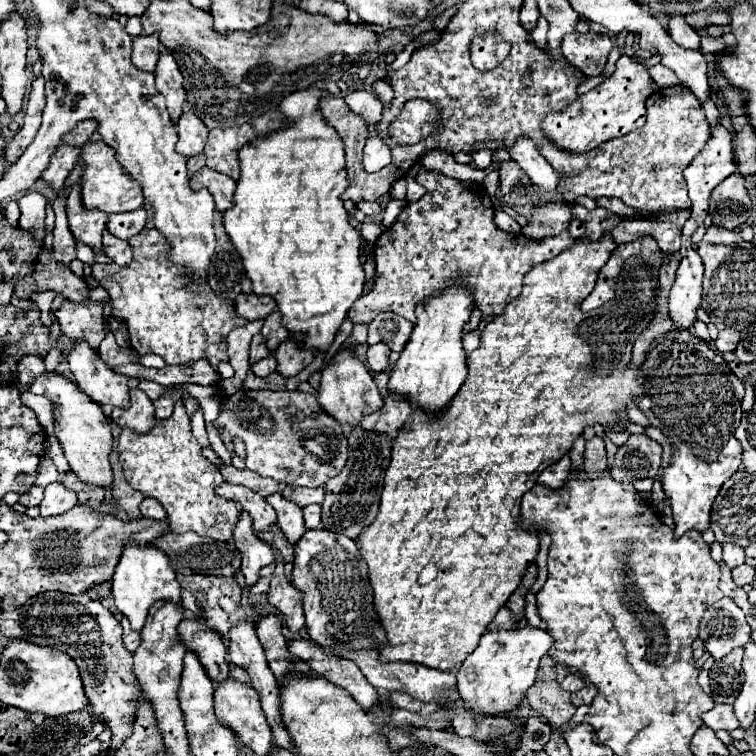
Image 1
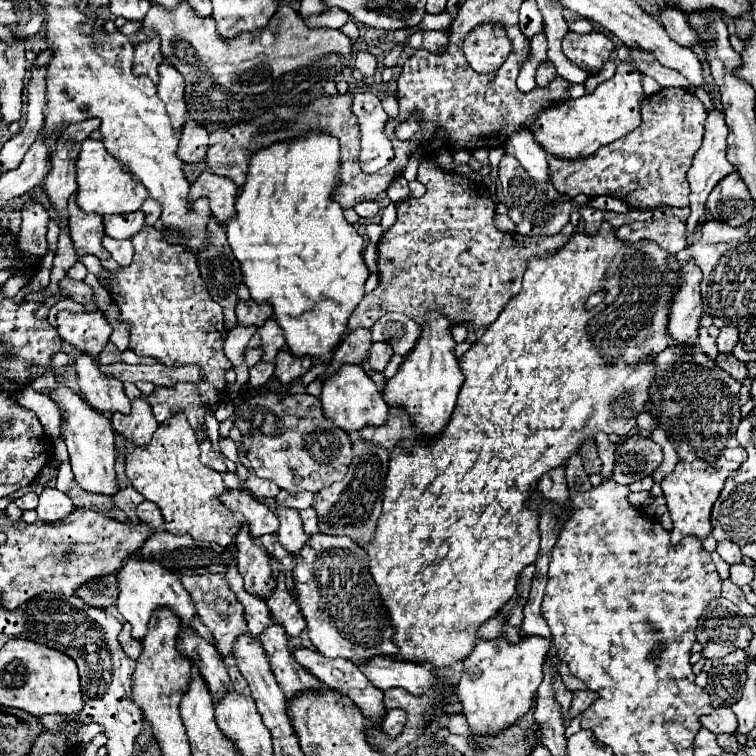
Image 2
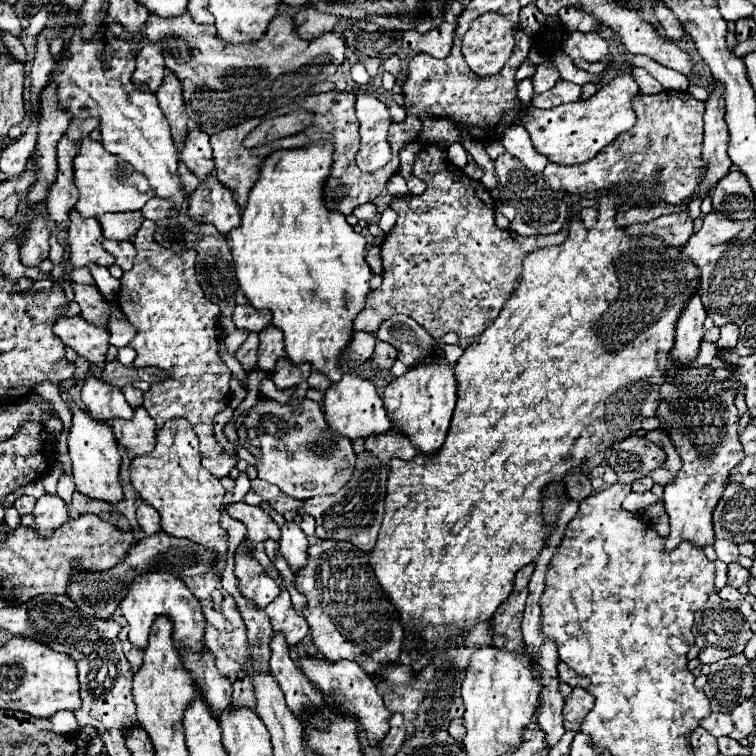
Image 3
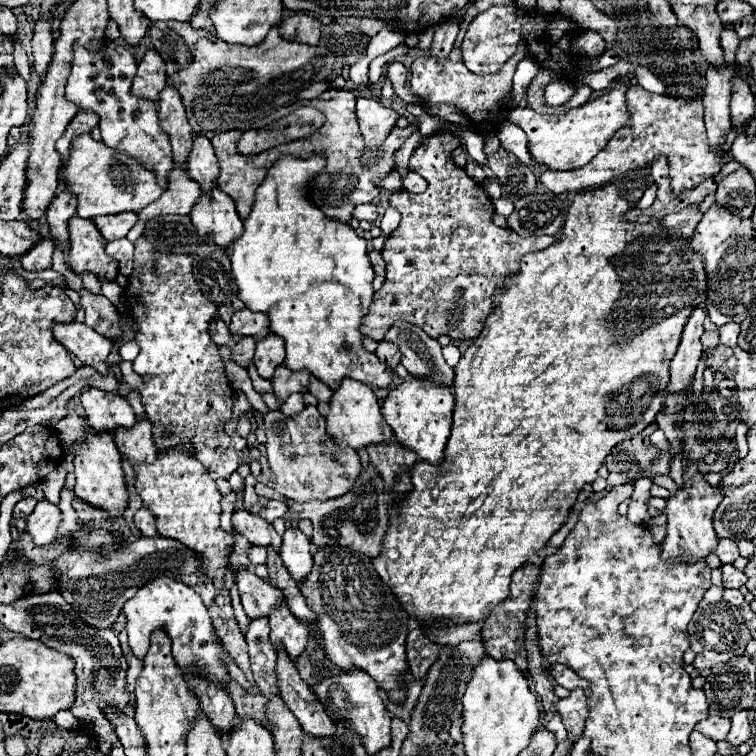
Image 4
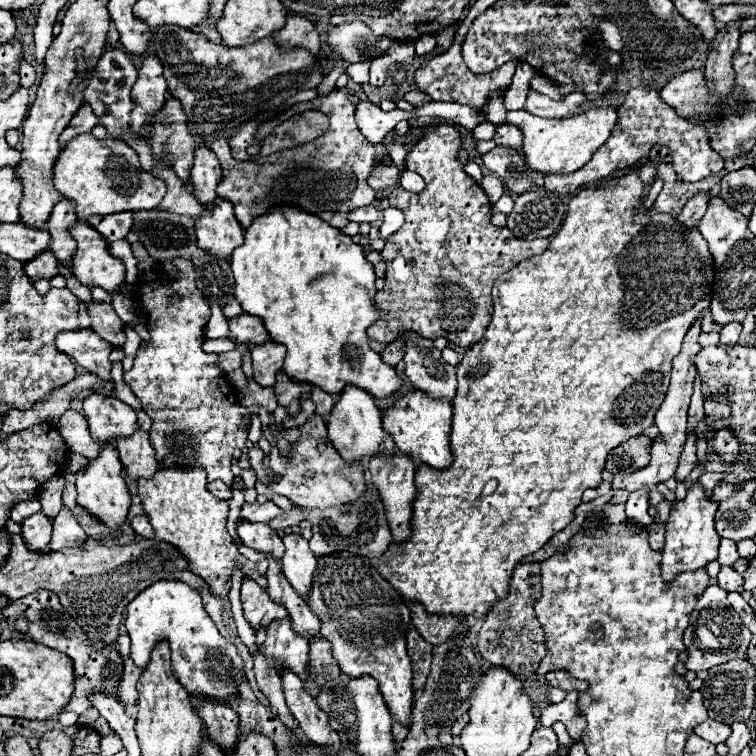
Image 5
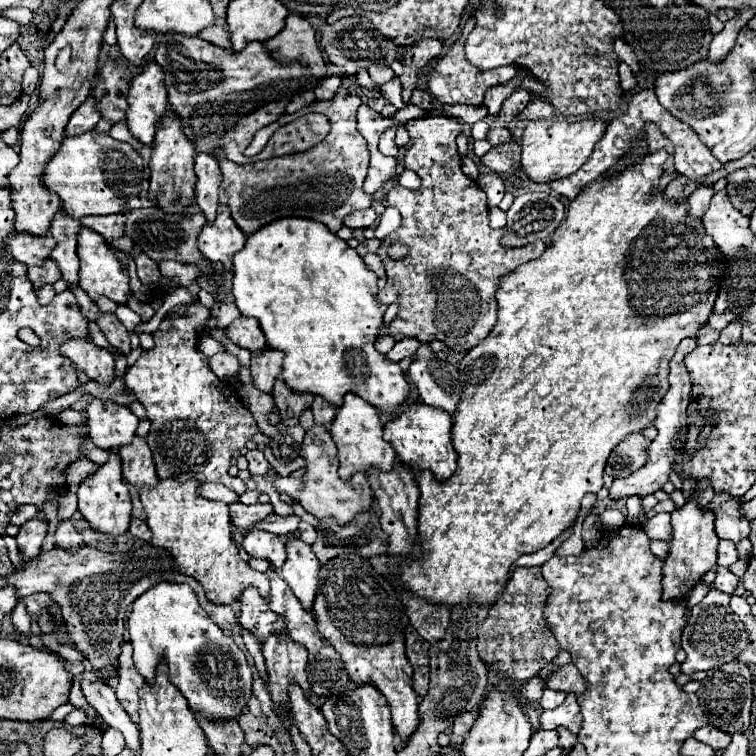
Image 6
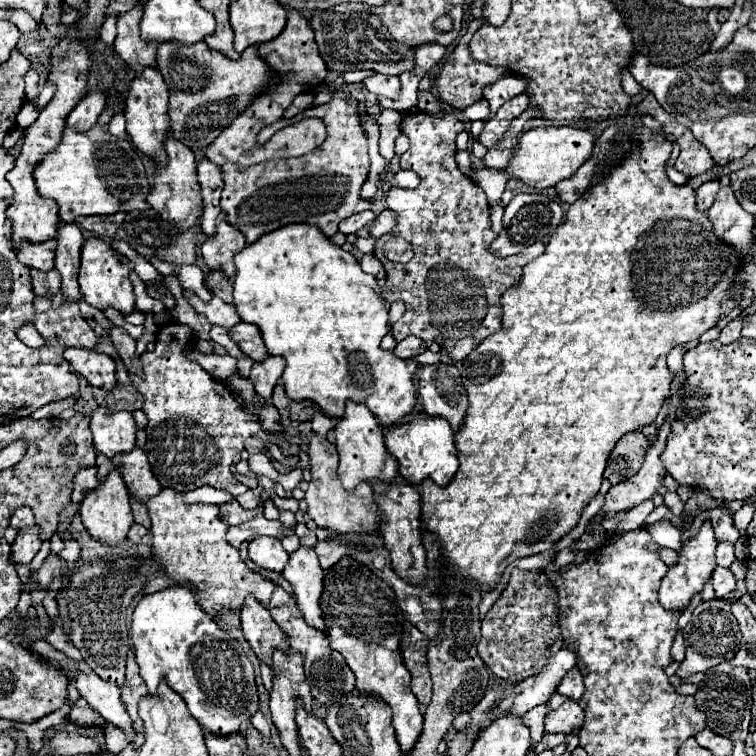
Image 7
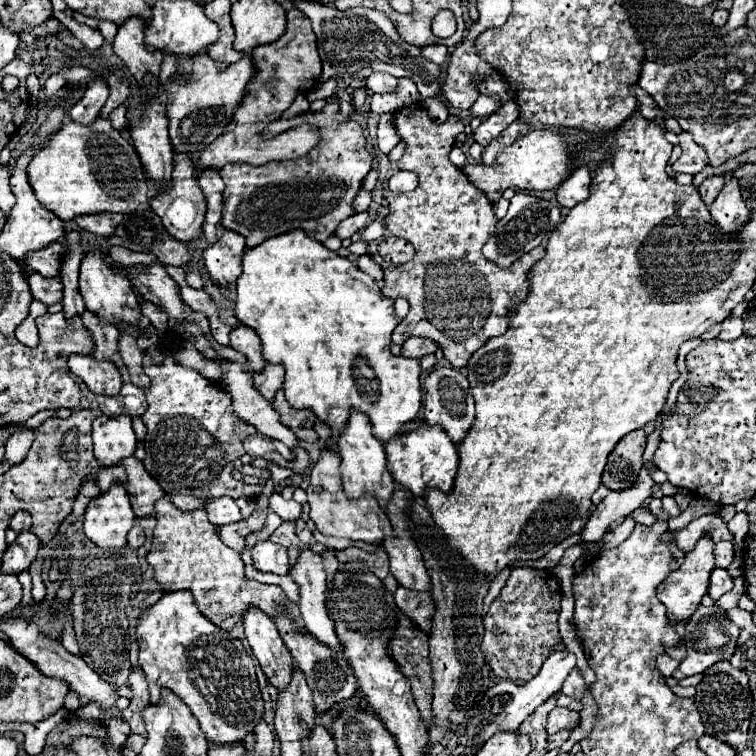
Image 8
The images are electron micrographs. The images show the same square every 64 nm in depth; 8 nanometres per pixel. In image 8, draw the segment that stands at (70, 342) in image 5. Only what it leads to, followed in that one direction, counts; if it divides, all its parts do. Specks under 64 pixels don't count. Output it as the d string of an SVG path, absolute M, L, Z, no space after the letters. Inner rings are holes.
M72 354L68 360L70 372L76 374L94 394L116 396L122 388L122 376L110 360L96 360L94 356Z

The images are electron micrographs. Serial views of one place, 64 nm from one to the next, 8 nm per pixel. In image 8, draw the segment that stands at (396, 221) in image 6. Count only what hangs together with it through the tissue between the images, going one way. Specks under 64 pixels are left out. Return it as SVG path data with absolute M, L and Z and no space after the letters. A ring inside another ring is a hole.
M378 218L378 220L374 220L372 224L368 224L368 226L362 230L360 240L362 240L362 242L374 242L374 240L378 240L378 238L382 238L382 236L384 236L384 222L382 222L382 218Z

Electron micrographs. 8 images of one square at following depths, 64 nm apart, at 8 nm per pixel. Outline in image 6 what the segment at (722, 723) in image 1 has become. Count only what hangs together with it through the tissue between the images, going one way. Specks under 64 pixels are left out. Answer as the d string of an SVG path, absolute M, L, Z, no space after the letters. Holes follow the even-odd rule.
M706 724L704 728L696 730L694 738L700 740L700 742L704 742L704 744L708 744L708 746L712 746L714 750L726 750L726 746L732 740L730 734L724 734L718 728L712 728L712 724Z

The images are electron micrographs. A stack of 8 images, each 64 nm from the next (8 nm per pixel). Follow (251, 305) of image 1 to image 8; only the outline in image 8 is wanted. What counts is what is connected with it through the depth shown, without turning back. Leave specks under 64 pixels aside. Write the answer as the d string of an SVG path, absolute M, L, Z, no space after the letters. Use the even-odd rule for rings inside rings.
M238 324L230 334L230 348L238 350L246 356L250 372L262 372L264 370L266 362L262 358L262 344L260 344L260 338L256 336L256 332L252 332L252 328Z

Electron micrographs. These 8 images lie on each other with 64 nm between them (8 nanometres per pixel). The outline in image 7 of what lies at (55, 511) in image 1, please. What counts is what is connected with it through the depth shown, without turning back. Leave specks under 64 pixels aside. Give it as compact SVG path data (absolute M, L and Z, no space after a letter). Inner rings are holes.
M36 526L22 528L12 544L10 562L12 564L30 564L30 560L36 556L40 546L42 546L42 540L40 540L40 532L36 532Z

